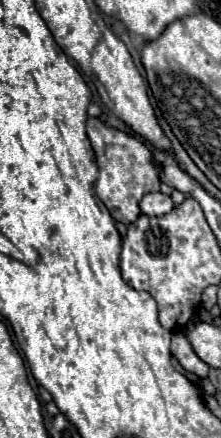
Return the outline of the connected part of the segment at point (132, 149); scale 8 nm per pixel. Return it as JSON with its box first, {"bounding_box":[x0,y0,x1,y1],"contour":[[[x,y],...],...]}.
{"bounding_box":[87,117,161,223],"contour":[[[95,117],[87,119],[87,137],[91,141],[91,147],[95,151],[97,167],[99,167],[99,179],[95,183],[97,197],[105,203],[111,217],[119,223],[133,223],[139,217],[139,201],[145,193],[157,191],[161,185],[161,165],[155,163],[153,153],[143,145],[141,139],[135,135],[123,133],[119,129],[107,127]]]}

